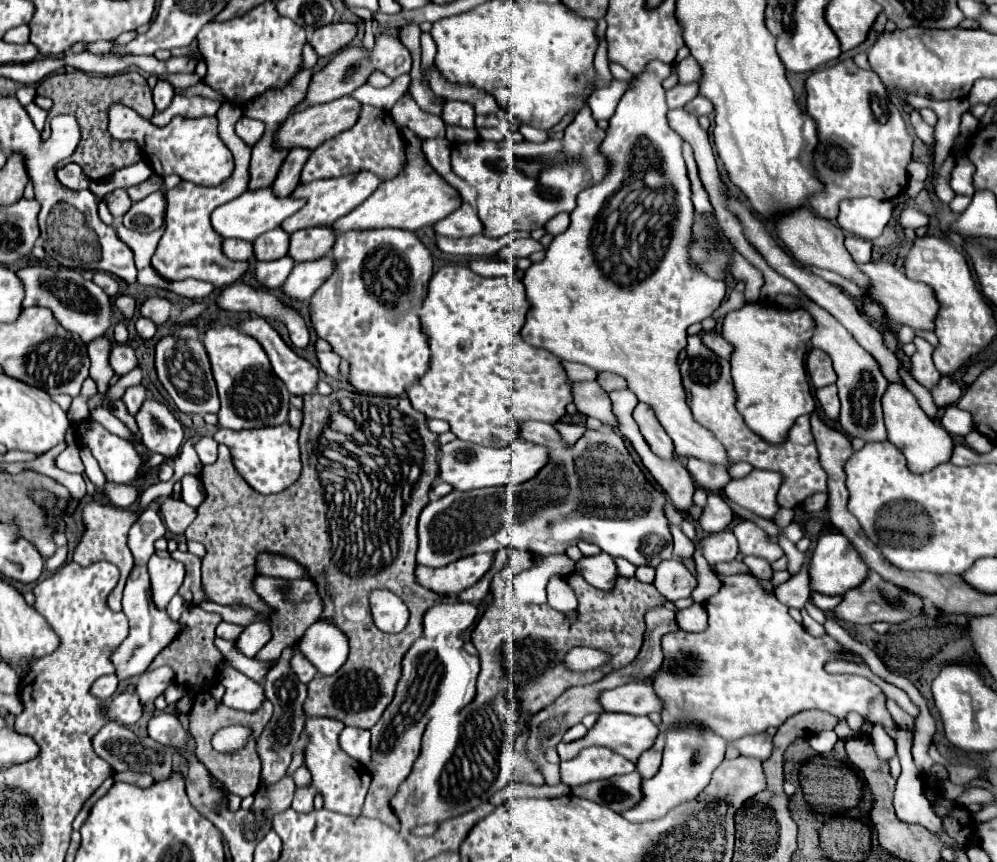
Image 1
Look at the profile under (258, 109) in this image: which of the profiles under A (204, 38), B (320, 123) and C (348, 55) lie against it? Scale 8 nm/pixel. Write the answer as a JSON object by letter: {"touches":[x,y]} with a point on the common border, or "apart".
{"A":{"touches":[274,89]},"B":{"touches":[284,120]},"C":{"touches":[305,94]}}

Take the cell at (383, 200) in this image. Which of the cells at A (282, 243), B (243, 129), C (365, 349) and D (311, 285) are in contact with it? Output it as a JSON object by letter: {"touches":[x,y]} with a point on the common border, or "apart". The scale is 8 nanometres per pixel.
{"A":"apart","B":"apart","C":{"touches":[377,228]},"D":"apart"}

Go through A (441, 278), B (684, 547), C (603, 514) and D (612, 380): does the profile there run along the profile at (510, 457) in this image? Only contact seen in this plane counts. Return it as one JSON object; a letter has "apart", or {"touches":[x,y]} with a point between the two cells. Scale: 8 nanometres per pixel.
{"A":{"touches":[486,445]},"B":"apart","C":{"touches":[513,484]},"D":"apart"}

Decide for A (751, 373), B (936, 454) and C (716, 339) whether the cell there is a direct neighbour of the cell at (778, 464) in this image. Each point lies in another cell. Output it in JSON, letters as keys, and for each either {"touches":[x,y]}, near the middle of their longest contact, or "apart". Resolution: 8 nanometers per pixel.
{"A":{"touches":[743,419]},"B":"apart","C":{"touches":[711,349]}}

